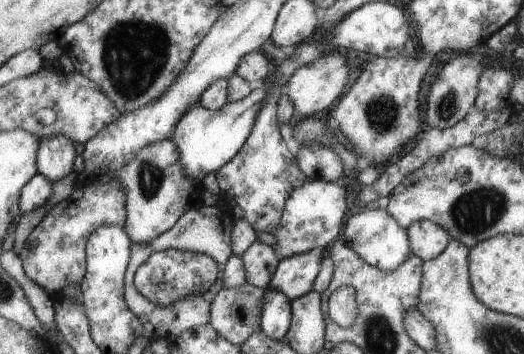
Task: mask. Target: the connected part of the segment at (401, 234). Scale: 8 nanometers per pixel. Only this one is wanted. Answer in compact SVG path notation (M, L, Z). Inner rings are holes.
M386 209L363 210L349 217L343 233L343 241L362 257L365 263L383 271L397 269L397 266L411 255L406 229L401 227Z

